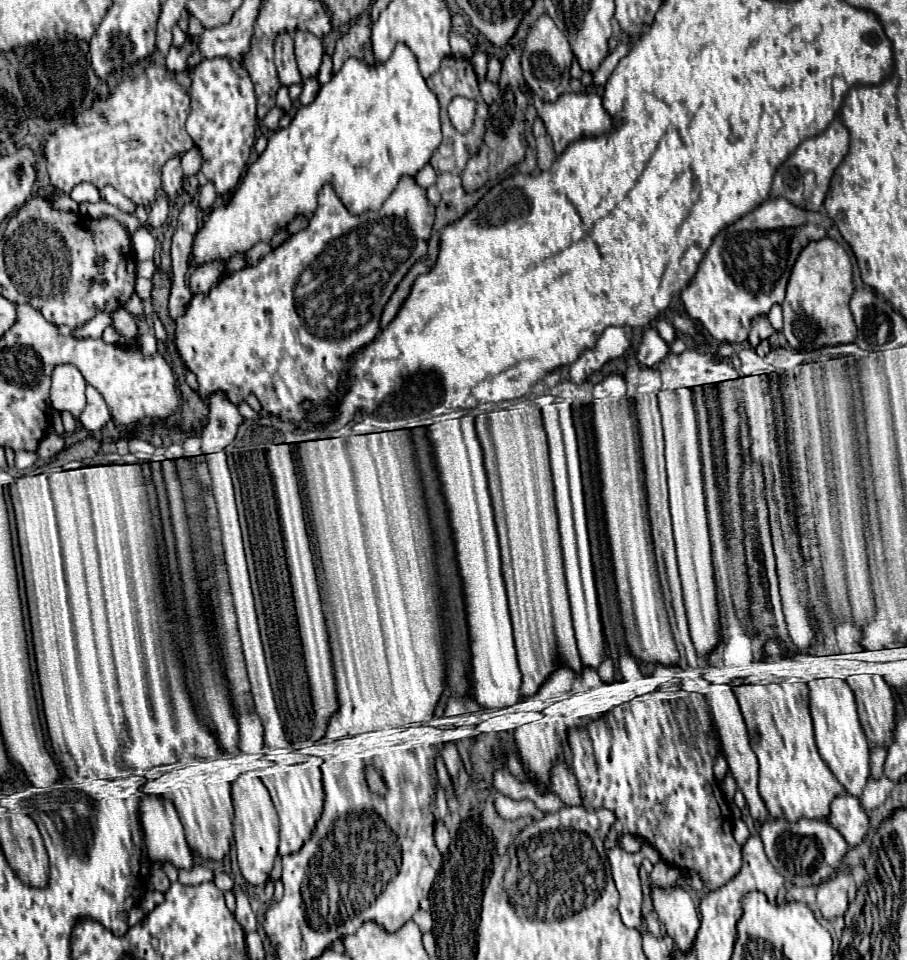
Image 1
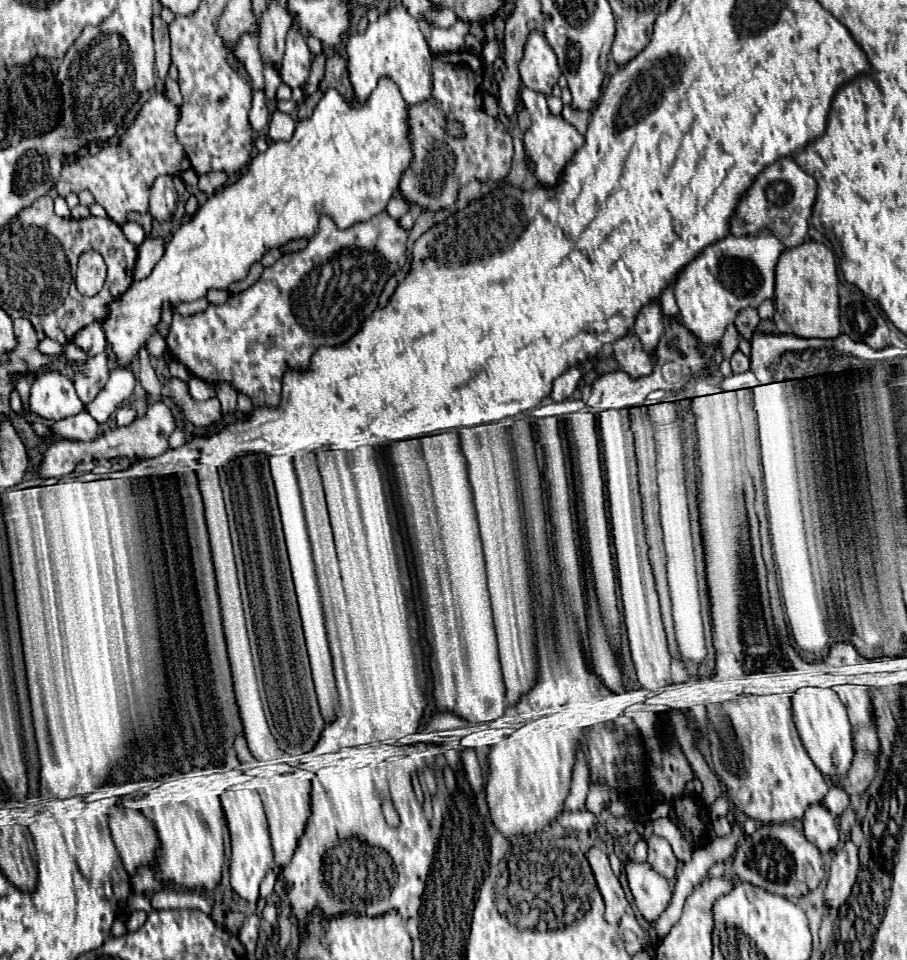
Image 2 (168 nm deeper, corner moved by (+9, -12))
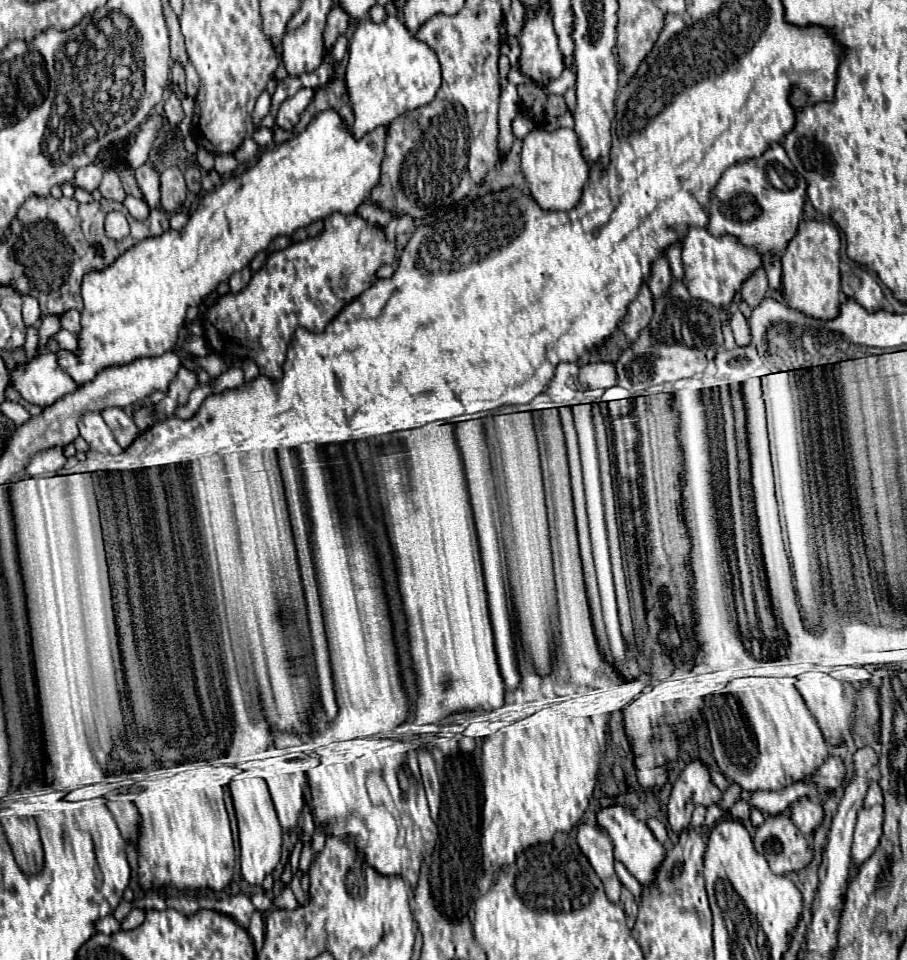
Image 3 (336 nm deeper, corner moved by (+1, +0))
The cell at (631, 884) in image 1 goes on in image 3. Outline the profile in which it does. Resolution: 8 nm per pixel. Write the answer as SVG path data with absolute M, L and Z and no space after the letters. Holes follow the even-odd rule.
M585 823L579 825L575 841L583 855L591 861L591 867L595 869L597 877L603 881L607 899L617 903L619 901L619 891L621 891L621 881L615 875L613 869L613 843L609 835L597 827L589 827Z

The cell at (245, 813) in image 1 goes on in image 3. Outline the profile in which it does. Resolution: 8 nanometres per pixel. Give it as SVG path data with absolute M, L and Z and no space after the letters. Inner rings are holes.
M239 777L229 783L237 823L239 823L239 843L241 843L241 873L247 883L261 885L265 875L273 873L281 859L281 825L272 802L267 783L263 779L249 779Z

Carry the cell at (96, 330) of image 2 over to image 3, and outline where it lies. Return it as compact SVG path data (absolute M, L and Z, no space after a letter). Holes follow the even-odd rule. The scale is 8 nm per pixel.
M69 309L67 313L63 313L63 317L61 317L61 327L65 327L67 331L71 331L71 333L77 333L79 331L79 313L77 313L77 309Z

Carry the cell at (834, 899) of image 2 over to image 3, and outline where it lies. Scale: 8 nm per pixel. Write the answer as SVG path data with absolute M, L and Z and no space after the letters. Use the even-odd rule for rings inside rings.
M873 781L869 785L861 811L857 813L855 837L851 847L853 865L861 865L871 857L871 853L879 845L879 837L883 833L881 827L883 827L883 793L879 789L879 781Z

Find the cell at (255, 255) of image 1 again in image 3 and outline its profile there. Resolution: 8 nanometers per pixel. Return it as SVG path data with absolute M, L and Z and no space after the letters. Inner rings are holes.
M245 267L245 269L237 271L237 273L233 273L231 279L229 279L231 293L239 293L241 289L245 289L245 287L249 285L249 281L251 281L251 269L249 269L249 267Z

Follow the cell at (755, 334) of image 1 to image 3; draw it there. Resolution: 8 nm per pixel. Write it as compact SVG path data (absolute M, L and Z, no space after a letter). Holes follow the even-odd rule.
M759 269L759 273L751 273L751 277L747 277L747 281L743 281L741 295L749 303L749 307L753 309L753 307L757 307L761 303L767 289L769 289L769 285L767 285L765 269Z

